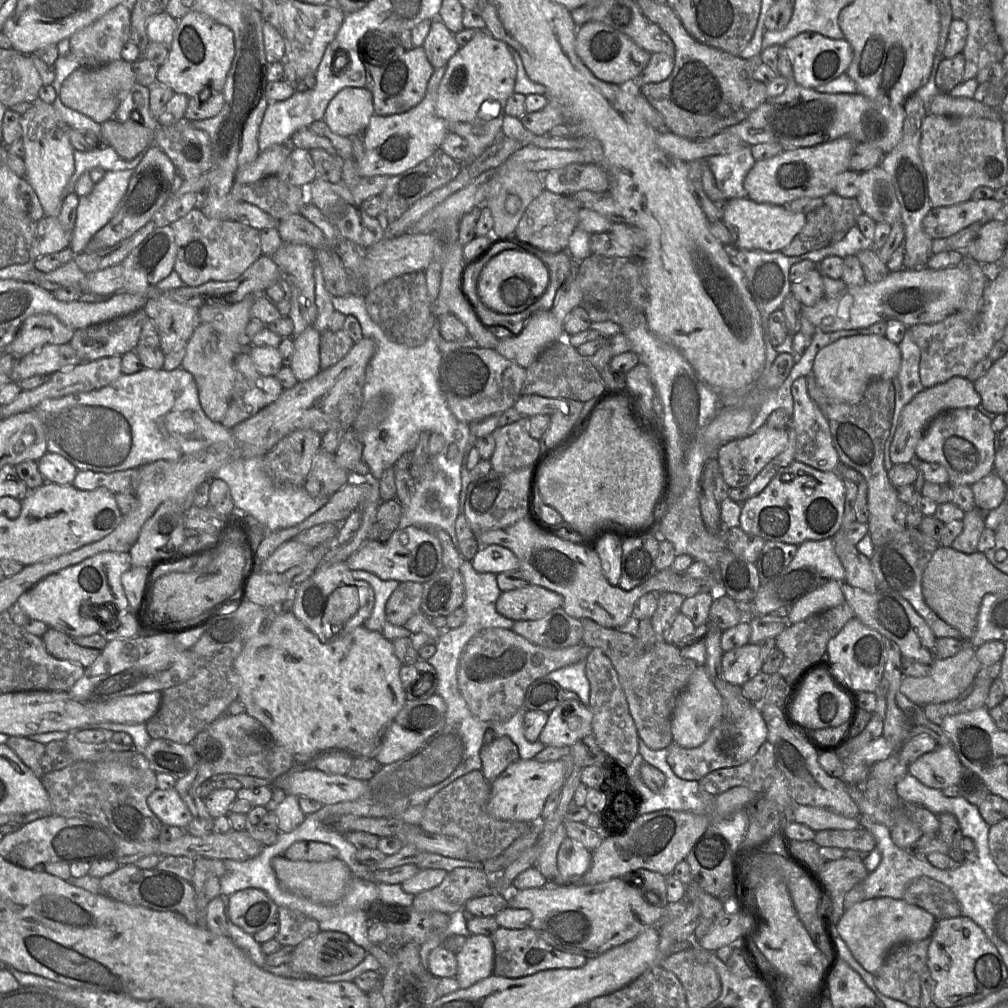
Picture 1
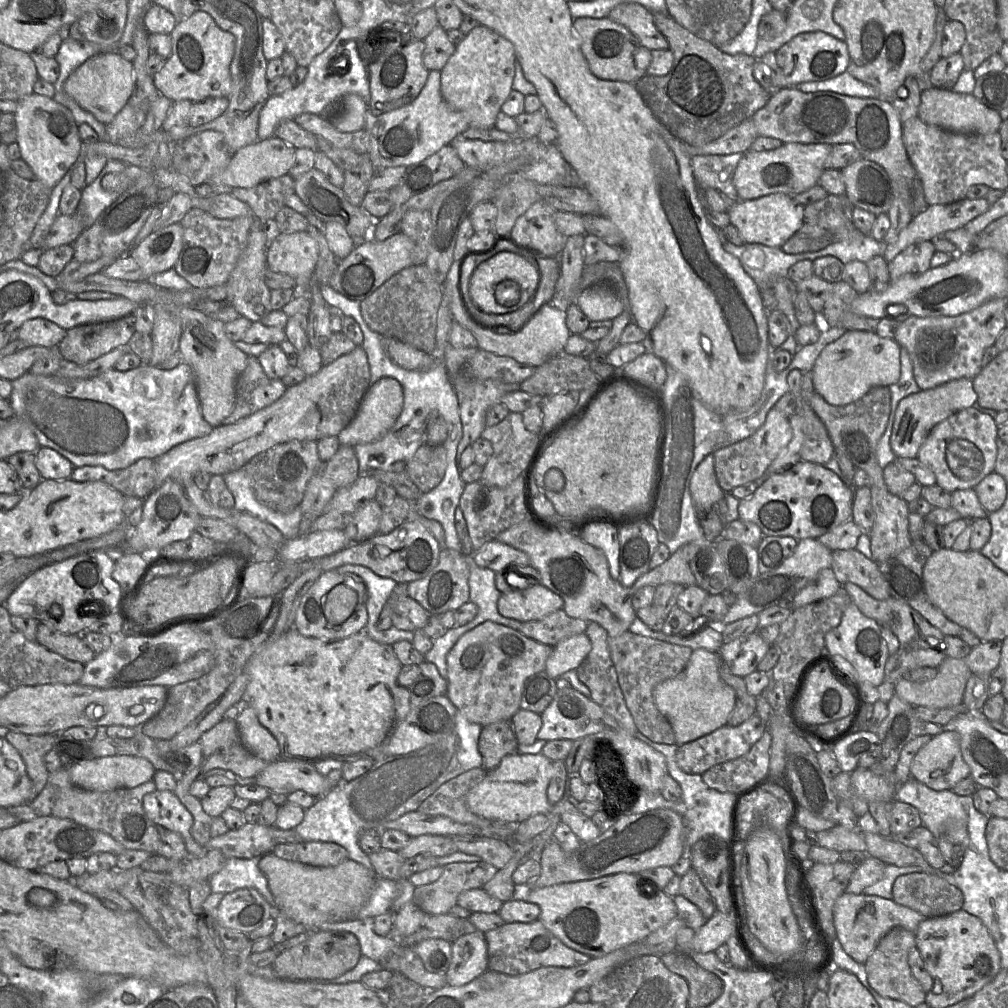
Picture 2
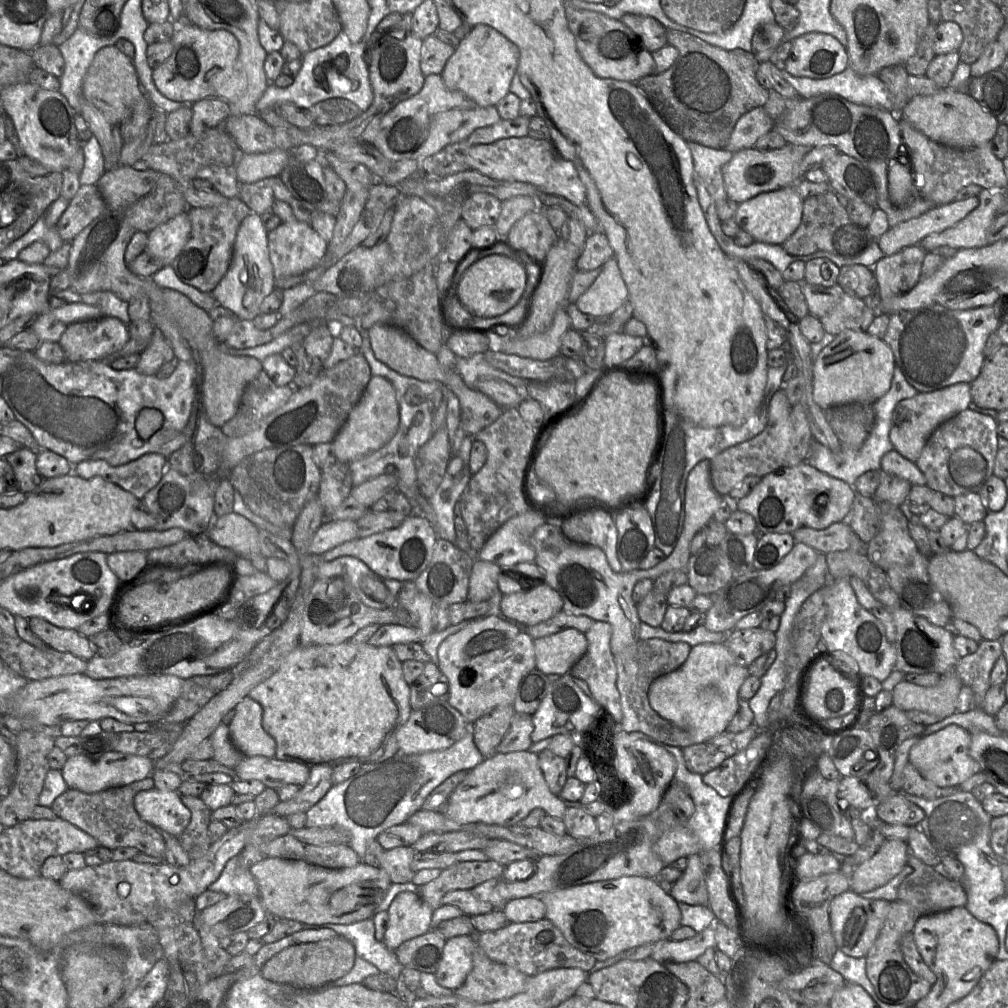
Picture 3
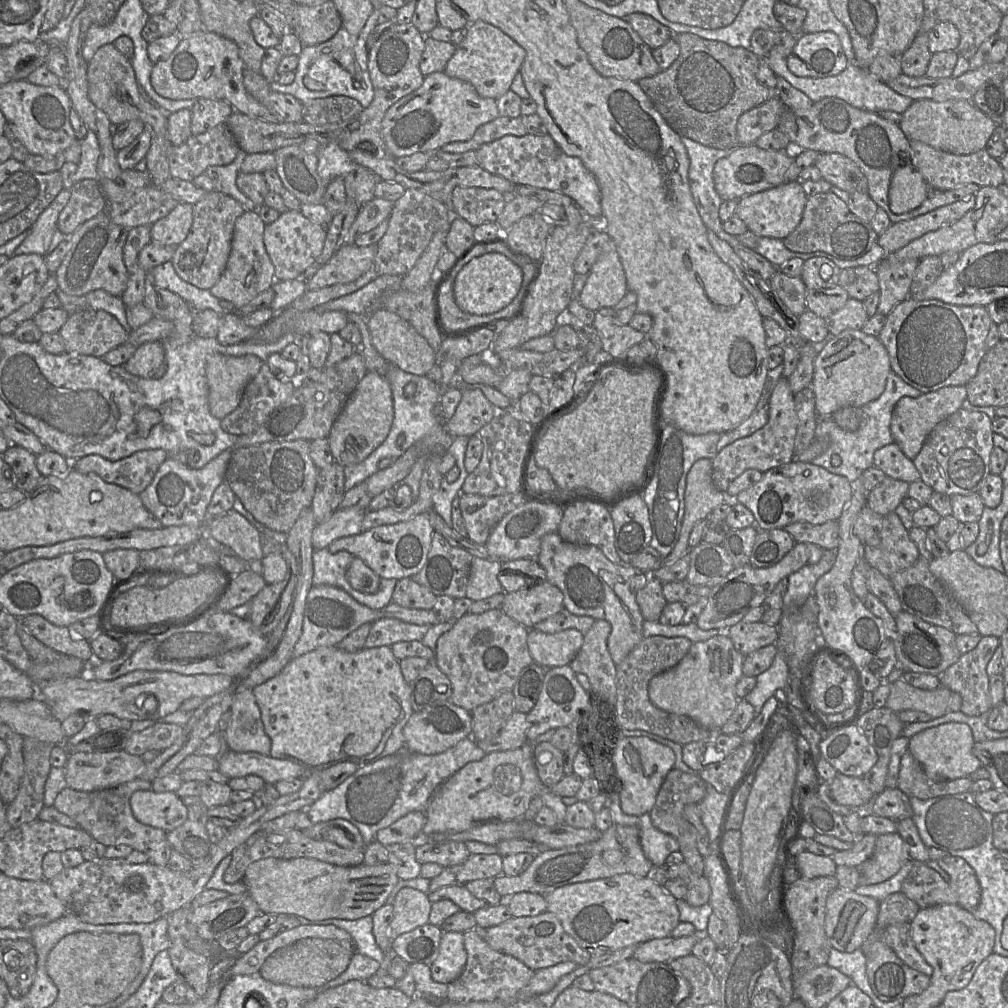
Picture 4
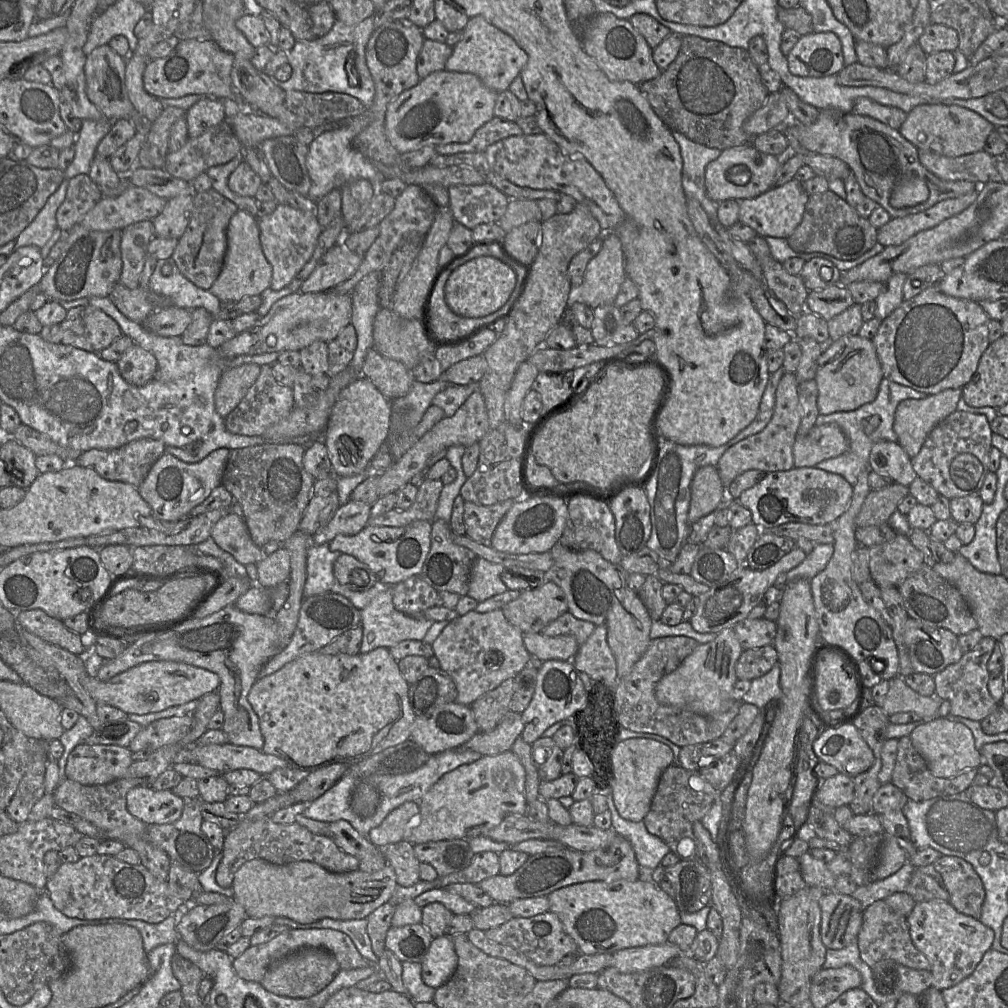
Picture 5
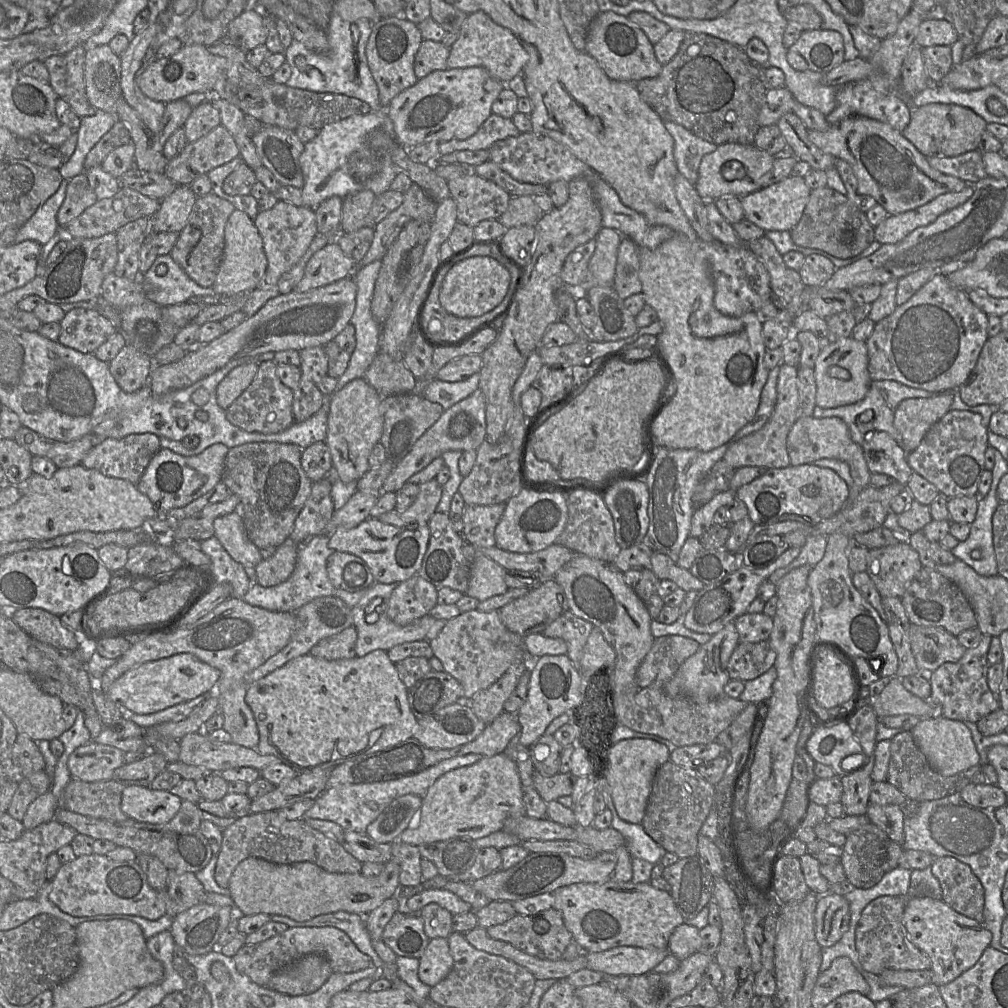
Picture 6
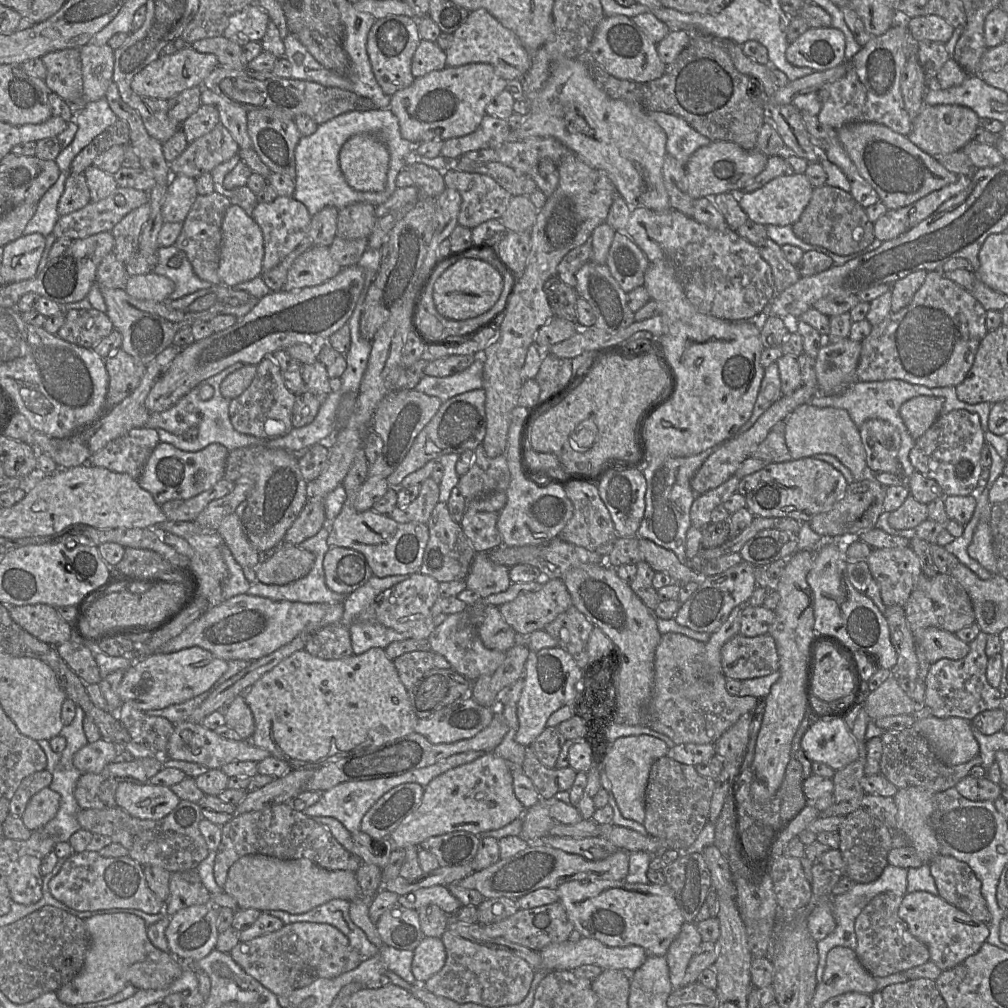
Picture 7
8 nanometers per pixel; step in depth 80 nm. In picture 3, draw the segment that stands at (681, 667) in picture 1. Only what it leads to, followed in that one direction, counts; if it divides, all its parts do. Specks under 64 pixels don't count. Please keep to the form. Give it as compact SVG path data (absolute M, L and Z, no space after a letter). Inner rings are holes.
M659 638L638 639L623 651L615 654L617 668L617 688L620 693L622 720L619 726L630 733L640 731L667 745L684 748L693 740L690 734L662 718L649 704L648 690L650 684L658 677L675 671L688 658L691 646L685 642L670 642Z

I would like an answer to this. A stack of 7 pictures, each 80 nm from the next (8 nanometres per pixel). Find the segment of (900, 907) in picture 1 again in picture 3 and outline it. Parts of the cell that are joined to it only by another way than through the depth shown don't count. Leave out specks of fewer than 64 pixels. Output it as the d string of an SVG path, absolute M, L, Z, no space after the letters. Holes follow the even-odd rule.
M850 889L834 897L829 905L829 919L837 947L847 956L866 958L884 925L890 903L886 900L863 898Z

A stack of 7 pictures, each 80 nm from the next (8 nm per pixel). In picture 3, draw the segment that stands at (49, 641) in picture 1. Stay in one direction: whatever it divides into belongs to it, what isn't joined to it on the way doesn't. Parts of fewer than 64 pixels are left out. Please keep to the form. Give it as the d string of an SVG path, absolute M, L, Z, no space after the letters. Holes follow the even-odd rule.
M39 617L29 618L28 622L31 631L46 646L59 652L70 653L87 662L95 657L89 638L77 630L56 627Z

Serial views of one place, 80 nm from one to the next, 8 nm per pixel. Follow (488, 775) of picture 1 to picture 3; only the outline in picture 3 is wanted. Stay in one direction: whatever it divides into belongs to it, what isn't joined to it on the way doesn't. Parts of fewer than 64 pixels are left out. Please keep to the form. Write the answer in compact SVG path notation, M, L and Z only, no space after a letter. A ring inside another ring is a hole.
M513 705L499 706L472 724L473 739L480 753L491 757L507 733L515 711Z

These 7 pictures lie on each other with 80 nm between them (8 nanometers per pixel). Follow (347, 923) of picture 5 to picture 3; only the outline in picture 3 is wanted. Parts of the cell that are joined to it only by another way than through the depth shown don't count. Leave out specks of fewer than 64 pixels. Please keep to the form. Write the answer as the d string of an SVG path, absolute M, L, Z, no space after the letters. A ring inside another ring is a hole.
M373 917L351 924L307 924L305 929L329 928L348 939L355 947L356 956L374 964L381 973L386 973L397 980L403 965L399 962L395 951L388 949L384 941L375 938Z

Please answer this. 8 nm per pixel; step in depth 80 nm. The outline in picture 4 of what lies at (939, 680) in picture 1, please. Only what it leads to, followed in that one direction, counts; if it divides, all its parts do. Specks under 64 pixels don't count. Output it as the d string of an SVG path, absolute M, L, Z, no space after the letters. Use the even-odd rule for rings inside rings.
M902 678L890 684L890 694L885 707L900 712L916 710L928 714L932 719L945 715L952 691L942 685L934 690L914 687Z

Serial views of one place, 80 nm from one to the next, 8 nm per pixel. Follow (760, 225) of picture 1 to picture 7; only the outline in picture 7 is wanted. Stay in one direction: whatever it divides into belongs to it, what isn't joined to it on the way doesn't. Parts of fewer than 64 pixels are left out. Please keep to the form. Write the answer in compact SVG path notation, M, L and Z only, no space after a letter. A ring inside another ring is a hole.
M803 174L778 176L752 192L738 193L739 204L749 220L763 225L793 225L808 205L814 187Z

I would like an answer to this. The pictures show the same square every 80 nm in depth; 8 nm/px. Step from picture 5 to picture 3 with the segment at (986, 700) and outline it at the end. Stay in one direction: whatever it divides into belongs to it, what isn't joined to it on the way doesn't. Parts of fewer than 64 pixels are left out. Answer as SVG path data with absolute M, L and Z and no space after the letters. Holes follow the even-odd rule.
M983 639L975 652L960 658L954 666L963 686L968 686L973 691L977 708L982 707L991 686L991 671L1002 653L1001 640Z

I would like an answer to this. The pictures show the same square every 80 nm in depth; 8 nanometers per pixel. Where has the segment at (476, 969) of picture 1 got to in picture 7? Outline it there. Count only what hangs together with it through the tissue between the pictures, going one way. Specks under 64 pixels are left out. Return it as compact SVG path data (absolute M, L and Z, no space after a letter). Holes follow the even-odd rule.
M424 937L413 953L411 971L420 982L436 974L446 961L446 950L441 938Z

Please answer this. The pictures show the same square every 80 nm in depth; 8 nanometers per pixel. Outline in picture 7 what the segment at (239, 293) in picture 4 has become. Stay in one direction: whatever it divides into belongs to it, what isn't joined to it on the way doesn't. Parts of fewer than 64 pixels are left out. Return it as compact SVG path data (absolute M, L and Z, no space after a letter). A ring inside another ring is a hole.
M232 204L222 224L221 259L218 275L221 284L234 286L262 275L264 239L262 230L255 220L239 206Z

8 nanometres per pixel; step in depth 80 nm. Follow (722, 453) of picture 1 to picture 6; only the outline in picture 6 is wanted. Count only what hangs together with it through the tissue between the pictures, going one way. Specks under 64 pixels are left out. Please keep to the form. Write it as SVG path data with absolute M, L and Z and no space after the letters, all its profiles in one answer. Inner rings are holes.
M784 363L779 365L776 403L767 422L754 431L733 443L723 455L723 460L733 469L755 466L763 469L784 468L790 465L786 447L787 435L798 417L800 401L797 389L797 367Z

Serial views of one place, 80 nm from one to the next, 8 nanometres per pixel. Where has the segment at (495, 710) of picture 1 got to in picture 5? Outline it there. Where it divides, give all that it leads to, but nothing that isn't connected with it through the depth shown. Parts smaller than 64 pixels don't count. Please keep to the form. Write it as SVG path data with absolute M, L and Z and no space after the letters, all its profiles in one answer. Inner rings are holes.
M501 609L485 613L472 610L448 622L431 645L440 668L456 685L456 702L470 706L503 681L515 678L530 660L530 654L523 643L523 636L518 628L506 620Z

